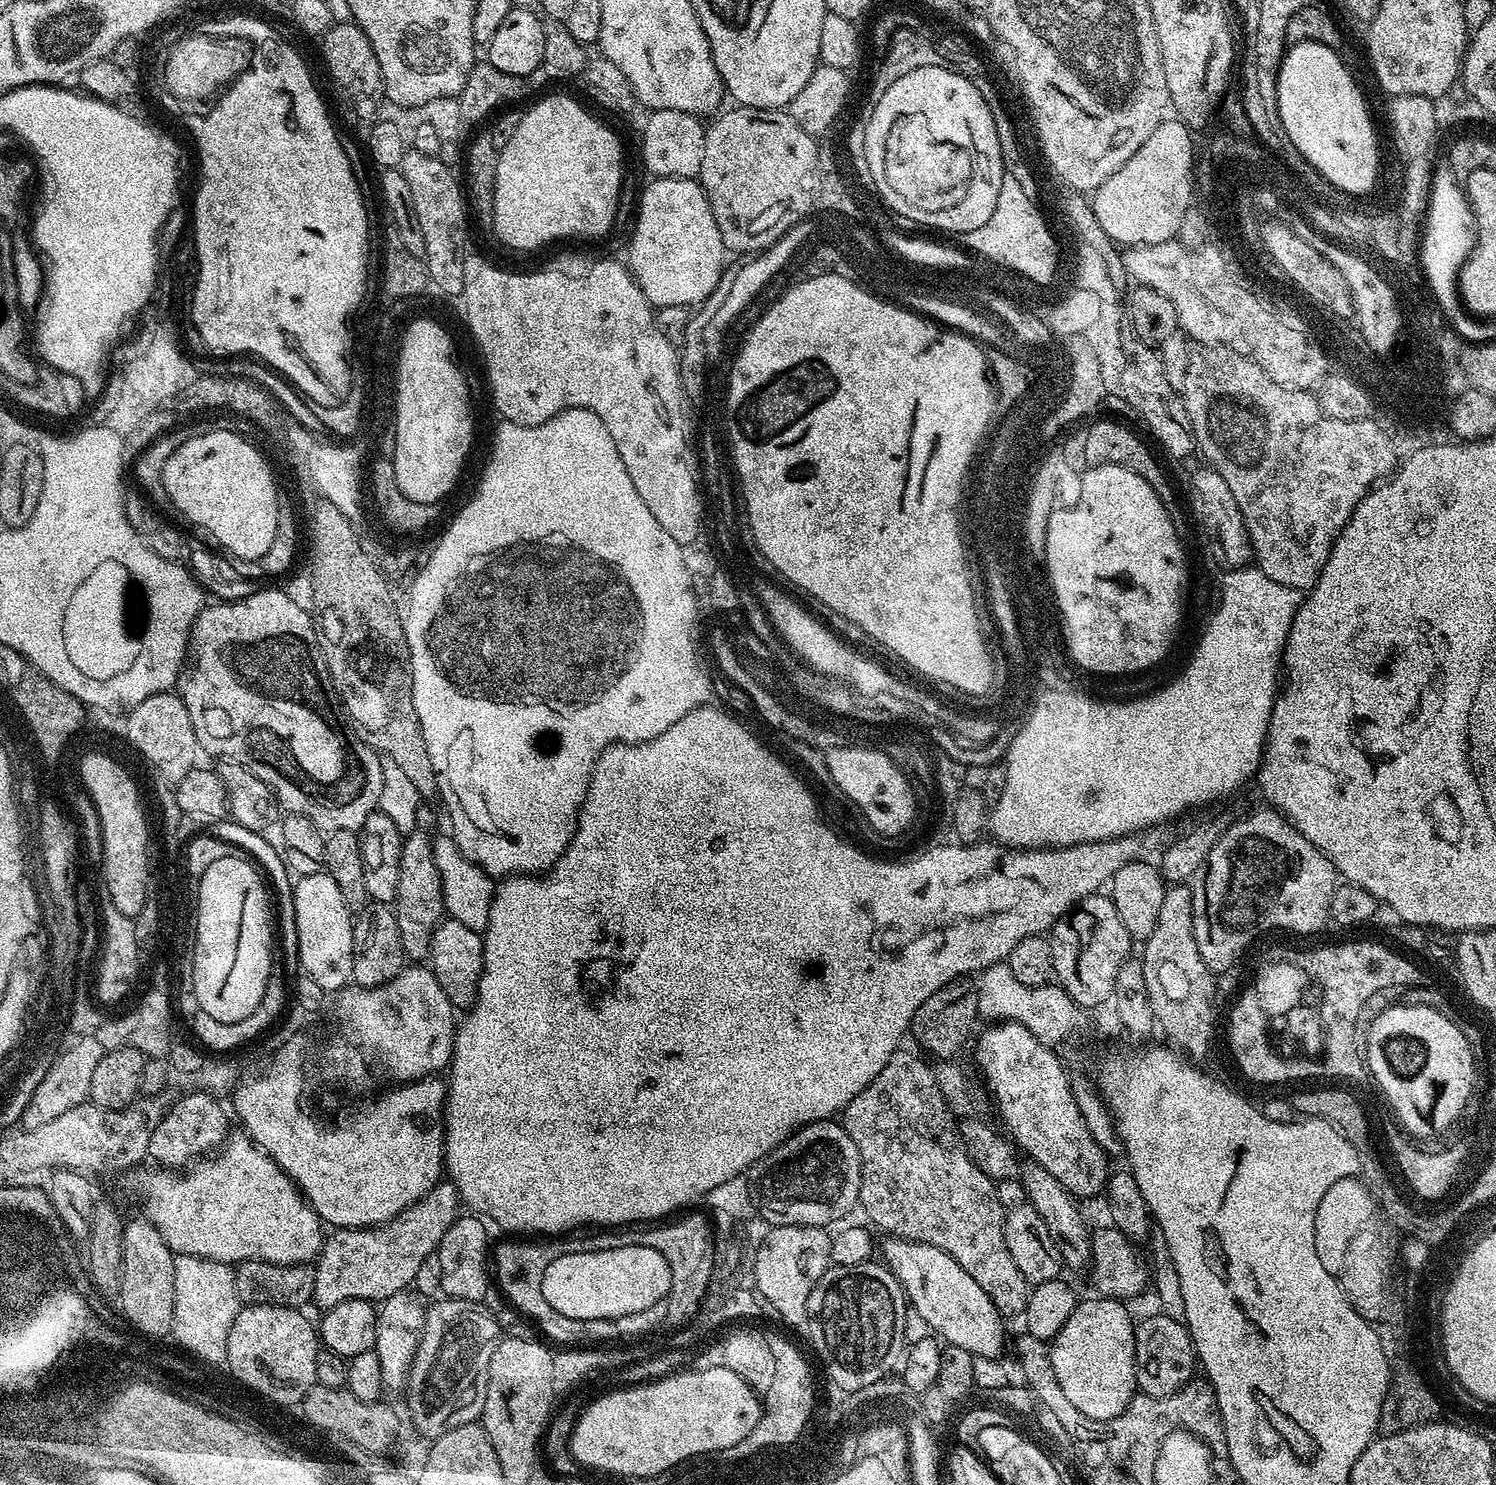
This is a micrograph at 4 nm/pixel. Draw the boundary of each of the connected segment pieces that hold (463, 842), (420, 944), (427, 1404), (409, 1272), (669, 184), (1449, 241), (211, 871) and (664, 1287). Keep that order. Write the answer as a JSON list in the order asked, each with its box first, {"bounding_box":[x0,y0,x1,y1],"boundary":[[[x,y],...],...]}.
[{"bounding_box":[402,408,710,878],"boundary":[[[567,408],[566,411],[558,413],[554,418],[542,422],[538,426],[523,428],[514,422],[506,419],[499,421],[500,425],[496,428],[496,433],[492,436],[492,457],[488,460],[488,465],[484,468],[484,477],[480,480],[480,485],[476,488],[476,493],[464,504],[464,509],[457,511],[454,516],[455,524],[452,524],[452,532],[448,536],[439,536],[442,540],[440,552],[432,556],[432,561],[419,565],[416,577],[407,585],[408,605],[403,605],[402,619],[404,622],[404,643],[408,646],[408,662],[412,666],[412,701],[414,710],[418,714],[418,722],[422,726],[422,738],[426,742],[426,750],[430,754],[430,762],[434,766],[437,777],[442,781],[442,800],[448,803],[448,816],[452,819],[451,839],[474,862],[484,871],[487,876],[493,878],[507,878],[510,876],[519,876],[521,874],[543,874],[548,869],[554,867],[558,858],[566,850],[568,843],[572,841],[572,836],[576,832],[576,816],[580,812],[580,807],[584,805],[584,799],[588,793],[588,783],[592,781],[592,771],[596,765],[596,760],[604,749],[611,744],[641,744],[650,738],[658,738],[674,722],[678,722],[684,717],[686,712],[693,711],[695,708],[707,705],[708,690],[710,690],[709,678],[696,673],[696,664],[688,660],[688,646],[682,644],[682,630],[678,630],[678,622],[688,620],[688,580],[685,577],[690,573],[690,567],[684,561],[685,549],[662,526],[658,526],[658,518],[650,514],[650,509],[646,502],[642,502],[638,490],[634,490],[634,482],[630,482],[630,474],[626,474],[626,466],[618,454],[618,446],[614,446],[614,438],[610,438],[610,430],[602,426],[602,418],[585,408]]]},{"bounding_box":[394,832,444,961],"boundary":[[[415,832],[407,835],[401,845],[399,860],[399,886],[394,901],[394,911],[405,955],[413,961],[421,961],[428,955],[433,930],[444,916],[444,899],[441,892],[441,876],[434,866],[431,837]]]},{"bounding_box":[402,1298,502,1438],"boundary":[[[440,1298],[433,1303],[431,1307],[424,1313],[424,1323],[420,1328],[420,1339],[417,1342],[416,1353],[412,1358],[412,1365],[408,1371],[408,1379],[402,1389],[404,1400],[408,1403],[408,1416],[412,1419],[412,1424],[417,1428],[415,1430],[421,1437],[435,1438],[446,1434],[450,1430],[454,1430],[458,1426],[466,1426],[467,1424],[477,1423],[483,1417],[484,1403],[486,1402],[486,1390],[488,1389],[488,1371],[490,1370],[490,1358],[494,1354],[497,1344],[502,1339],[500,1333],[500,1324],[487,1312],[483,1307],[485,1306],[480,1302],[473,1302],[470,1300],[454,1300],[451,1298]]]},{"bounding_box":[314,1182,462,1310],"boundary":[[[441,1182],[433,1186],[421,1200],[400,1211],[387,1224],[373,1228],[335,1229],[325,1239],[314,1268],[314,1304],[320,1310],[327,1310],[338,1306],[338,1302],[383,1302],[392,1295],[403,1293],[413,1283],[418,1266],[428,1255],[435,1253],[442,1242],[442,1234],[450,1230],[461,1212],[462,1201],[458,1190],[450,1182]]]},{"bounding_box":[626,176,726,309],"boundary":[[[662,176],[651,182],[653,184],[642,188],[638,196],[638,207],[634,212],[634,223],[631,225],[632,241],[628,244],[626,267],[642,290],[642,294],[646,294],[646,298],[652,303],[653,309],[662,306],[686,307],[693,298],[706,298],[718,286],[719,276],[726,267],[726,249],[722,242],[722,234],[718,232],[718,222],[714,222],[710,202],[699,179]]]},{"bounding_box":[1419,168,1476,322],"boundary":[[[1442,168],[1431,177],[1430,195],[1426,200],[1426,219],[1422,224],[1422,247],[1419,263],[1432,296],[1449,321],[1457,322],[1466,316],[1458,295],[1458,277],[1465,260],[1476,247],[1476,219],[1468,204],[1468,193],[1454,172]]]},{"bounding_box":[193,858,274,1022],"boundary":[[[221,858],[201,876],[196,902],[193,986],[199,1011],[218,1018],[218,1022],[242,1022],[266,998],[268,980],[274,975],[274,908],[271,903],[268,905],[268,894],[270,898],[265,877],[248,858]]]},{"bounding_box":[542,1246,672,1319],"boundary":[[[622,1246],[554,1258],[542,1275],[542,1294],[554,1310],[567,1318],[612,1319],[648,1312],[672,1290],[670,1266],[650,1246]]]}]

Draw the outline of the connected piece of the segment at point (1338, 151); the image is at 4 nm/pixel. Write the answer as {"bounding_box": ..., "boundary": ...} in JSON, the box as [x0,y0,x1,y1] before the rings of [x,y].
{"bounding_box":[1277,42,1380,198],"boundary":[[[1302,42],[1293,44],[1284,53],[1284,60],[1281,62],[1280,74],[1277,78],[1277,110],[1280,114],[1282,126],[1286,134],[1289,135],[1290,142],[1299,152],[1299,159],[1308,163],[1307,166],[1311,171],[1316,172],[1326,182],[1330,182],[1338,190],[1342,190],[1349,198],[1364,196],[1376,184],[1376,175],[1380,172],[1380,144],[1376,141],[1377,125],[1368,123],[1368,116],[1363,115],[1363,101],[1366,99],[1365,93],[1360,93],[1360,88],[1356,85],[1354,77],[1348,73],[1348,68],[1344,65],[1344,60],[1339,56],[1339,51],[1330,46],[1322,46],[1318,42]]]}

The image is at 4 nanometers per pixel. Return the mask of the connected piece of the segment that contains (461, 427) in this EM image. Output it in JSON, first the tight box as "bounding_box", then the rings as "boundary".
{"bounding_box":[391,320,472,504],"boundary":[[[412,320],[399,339],[395,359],[394,427],[396,449],[391,460],[398,478],[398,490],[414,502],[440,504],[443,496],[453,491],[451,476],[462,476],[464,459],[472,448],[472,400],[468,397],[468,384],[452,357],[452,340],[436,320]]]}

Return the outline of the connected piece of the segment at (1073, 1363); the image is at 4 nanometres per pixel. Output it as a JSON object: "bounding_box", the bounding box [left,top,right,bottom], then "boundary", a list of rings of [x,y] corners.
{"bounding_box":[1051,1299,1137,1420],"boundary":[[[1081,1299],[1074,1314],[1066,1318],[1066,1326],[1051,1341],[1052,1365],[1062,1391],[1086,1418],[1109,1420],[1137,1395],[1136,1324],[1122,1300]]]}

